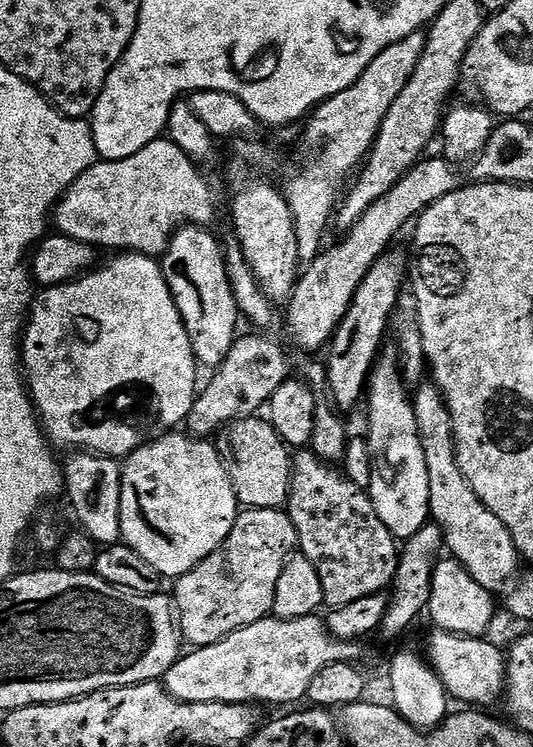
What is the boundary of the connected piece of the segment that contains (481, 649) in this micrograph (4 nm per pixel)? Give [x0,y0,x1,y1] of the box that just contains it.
[426,630,508,710]

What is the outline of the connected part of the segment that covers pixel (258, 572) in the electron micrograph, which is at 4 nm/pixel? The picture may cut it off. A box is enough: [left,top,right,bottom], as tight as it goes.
[174,508,297,648]

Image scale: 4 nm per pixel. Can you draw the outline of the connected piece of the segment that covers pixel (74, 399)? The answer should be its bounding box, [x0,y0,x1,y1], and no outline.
[22,252,198,458]

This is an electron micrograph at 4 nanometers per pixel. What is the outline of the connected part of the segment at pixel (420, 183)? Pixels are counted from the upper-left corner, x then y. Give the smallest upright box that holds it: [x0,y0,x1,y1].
[287,158,466,352]

